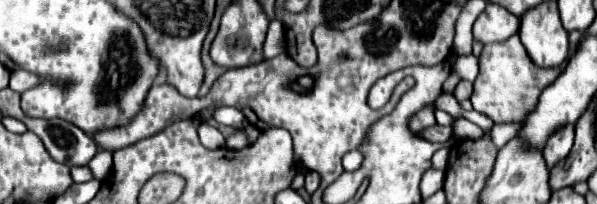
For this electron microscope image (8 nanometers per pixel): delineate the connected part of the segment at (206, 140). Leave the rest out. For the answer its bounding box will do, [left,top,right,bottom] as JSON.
[198,122,226,150]

